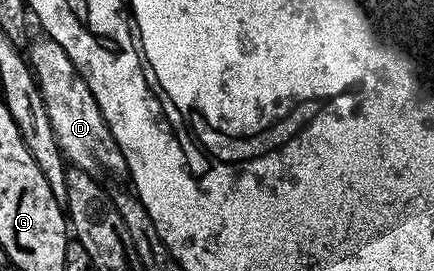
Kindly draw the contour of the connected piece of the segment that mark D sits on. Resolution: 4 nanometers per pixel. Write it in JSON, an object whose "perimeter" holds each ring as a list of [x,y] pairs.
{"perimeter":[[[38,34],[38,39],[27,47],[27,58],[35,72],[41,96],[47,105],[47,117],[51,117],[51,129],[61,154],[72,166],[90,173],[96,167],[106,167],[109,171],[126,170],[125,158],[83,77],[77,67],[63,53],[61,46],[50,35]]]}

